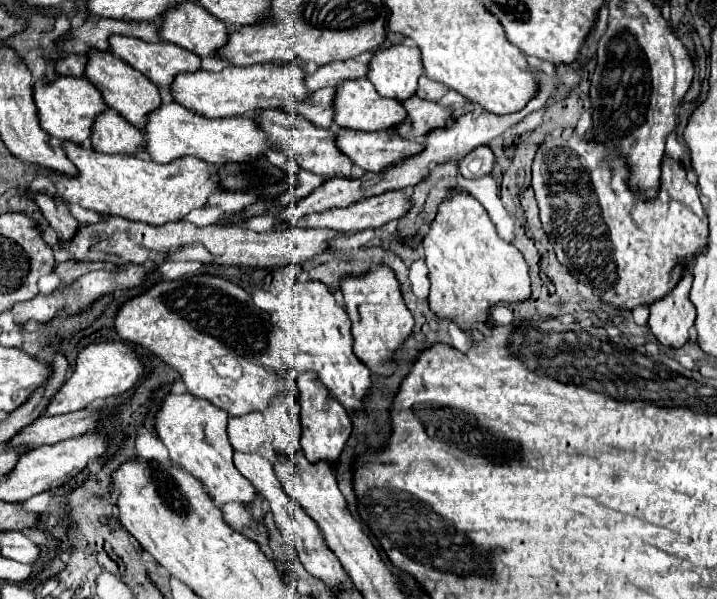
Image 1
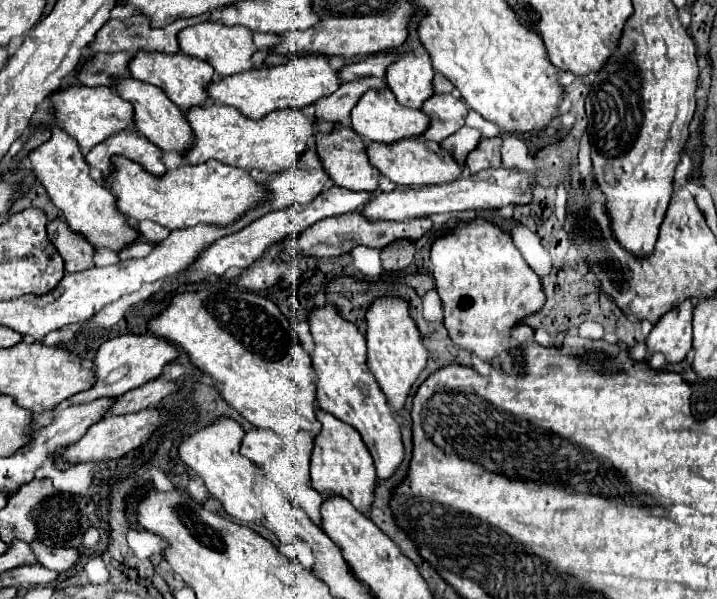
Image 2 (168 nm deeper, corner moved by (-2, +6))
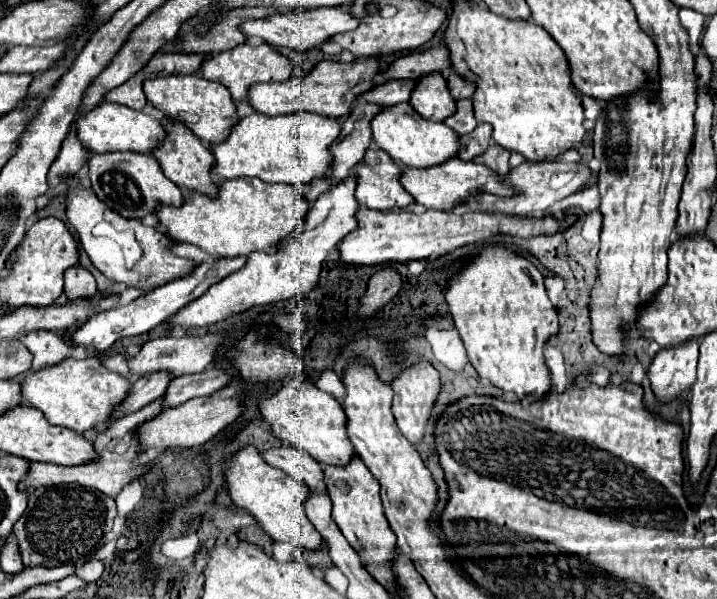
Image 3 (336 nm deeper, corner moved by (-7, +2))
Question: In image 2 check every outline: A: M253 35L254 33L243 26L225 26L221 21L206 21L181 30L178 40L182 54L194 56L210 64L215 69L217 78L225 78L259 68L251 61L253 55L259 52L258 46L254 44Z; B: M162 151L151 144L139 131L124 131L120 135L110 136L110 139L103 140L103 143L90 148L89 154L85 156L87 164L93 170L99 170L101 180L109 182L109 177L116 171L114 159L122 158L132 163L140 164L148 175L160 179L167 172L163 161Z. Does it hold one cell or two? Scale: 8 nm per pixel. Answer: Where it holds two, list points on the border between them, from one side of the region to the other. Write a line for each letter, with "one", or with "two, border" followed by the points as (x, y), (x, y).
A: one
B: one

